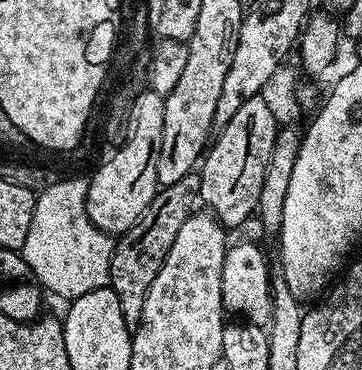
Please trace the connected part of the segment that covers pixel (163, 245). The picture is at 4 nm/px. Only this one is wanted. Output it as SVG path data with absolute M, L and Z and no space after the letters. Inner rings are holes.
M197 171L184 174L180 182L159 187L158 193L152 198L148 210L140 214L140 218L130 227L127 232L121 233L117 237L112 262L110 263L110 282L109 287L120 298L120 310L124 310L124 322L132 330L140 326L140 318L144 314L144 298L148 298L148 290L152 282L156 279L156 274L160 274L160 266L164 266L164 258L168 258L168 250L172 250L172 242L176 242L176 234L180 226L195 211L196 201L202 195L202 178Z

